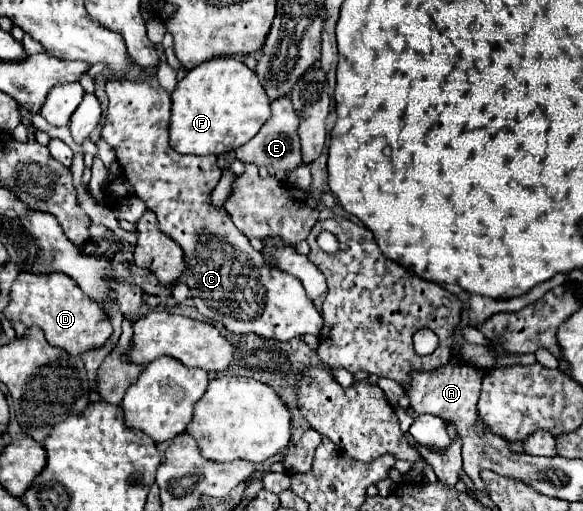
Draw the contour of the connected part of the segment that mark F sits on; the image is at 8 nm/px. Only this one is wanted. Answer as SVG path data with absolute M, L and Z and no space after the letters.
M236 58L206 60L186 72L172 92L170 146L180 154L224 154L246 144L270 118L270 100L250 68Z

